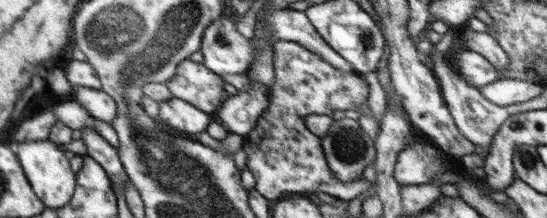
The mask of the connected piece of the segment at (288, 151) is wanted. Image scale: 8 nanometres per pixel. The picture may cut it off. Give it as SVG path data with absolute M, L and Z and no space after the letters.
M293 41L279 42L273 53L273 83L269 86L271 93L271 103L265 112L260 114L255 129L243 136L242 146L247 154L246 165L255 176L255 189L269 199L281 199L287 193L303 194L323 191L340 200L351 201L361 193L365 193L369 186L373 185L363 177L355 181L340 181L329 166L328 157L324 151L324 143L308 129L305 118L311 114L331 117L334 113L345 110L359 110L368 105L369 84L364 77L354 72L345 72L327 61L321 56L308 51L299 43Z

